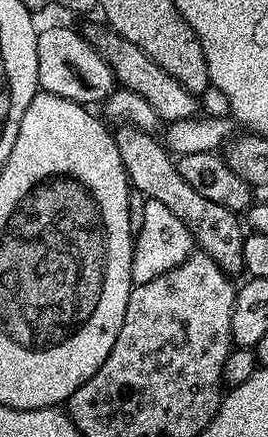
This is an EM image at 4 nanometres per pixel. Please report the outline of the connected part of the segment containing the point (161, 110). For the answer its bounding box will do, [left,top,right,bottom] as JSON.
[84,26,200,121]

